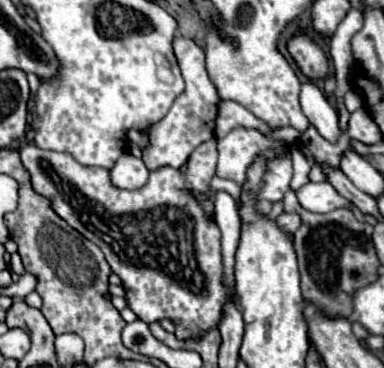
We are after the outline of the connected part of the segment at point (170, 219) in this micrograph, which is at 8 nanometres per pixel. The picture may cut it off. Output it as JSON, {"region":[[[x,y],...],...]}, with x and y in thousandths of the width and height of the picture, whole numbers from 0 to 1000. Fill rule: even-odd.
{"region":[[[542,380],[495,418],[484,473],[469,473],[448,451],[422,451],[391,467],[391,489],[375,511],[349,522],[302,511],[286,489],[286,467],[271,457],[214,451],[182,418],[109,408],[89,391],[68,391],[68,440],[57,446],[83,478],[89,516],[135,549],[146,582],[271,685],[292,739],[323,766],[333,837],[344,837],[365,870],[391,880],[396,870],[448,864],[464,918],[516,918],[573,875],[578,832],[594,810],[594,788],[578,772],[573,625],[557,598],[531,587],[500,533],[510,522],[547,522],[542,495],[563,473],[563,435],[563,380]]]}

